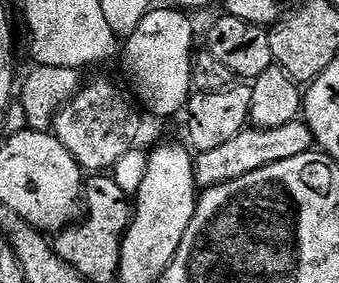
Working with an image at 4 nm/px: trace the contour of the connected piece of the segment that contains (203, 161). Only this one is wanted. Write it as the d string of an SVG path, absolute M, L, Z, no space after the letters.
M303 118L290 121L290 125L278 125L278 129L262 129L249 125L242 133L238 133L238 137L226 141L219 149L206 149L195 156L197 188L217 187L226 181L246 177L246 173L254 173L254 169L266 169L266 165L275 165L278 161L298 157L313 150L313 147L312 130Z

